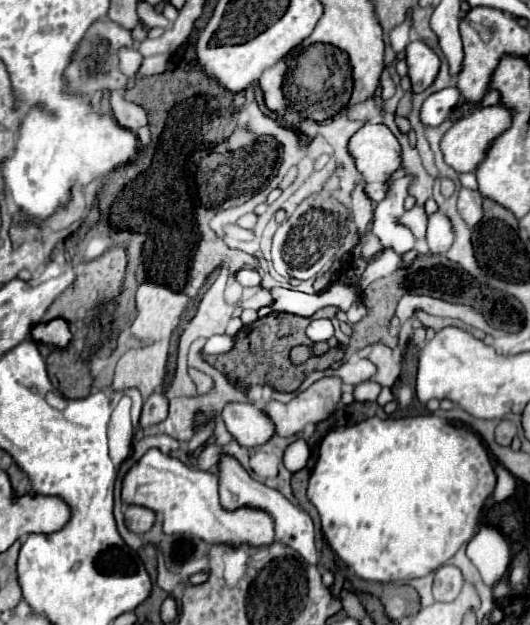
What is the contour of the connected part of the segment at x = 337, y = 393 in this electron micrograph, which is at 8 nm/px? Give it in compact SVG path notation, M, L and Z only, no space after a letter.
M322 377L312 383L306 391L298 393L288 405L270 401L266 413L276 425L276 433L292 437L300 433L308 423L320 423L328 419L342 397L342 379Z

